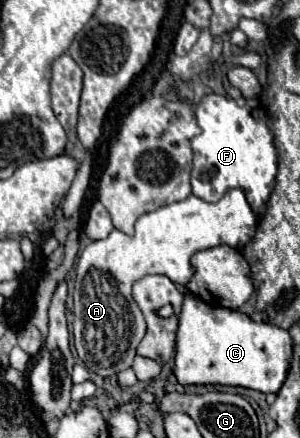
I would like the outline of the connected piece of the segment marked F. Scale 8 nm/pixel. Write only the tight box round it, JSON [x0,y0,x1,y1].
[190,94,278,216]

